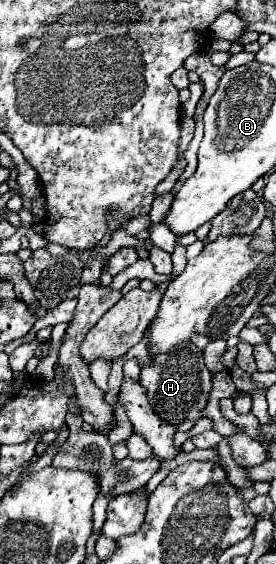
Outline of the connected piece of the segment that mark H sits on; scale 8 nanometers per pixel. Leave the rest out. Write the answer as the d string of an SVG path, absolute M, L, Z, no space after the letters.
M188 343L178 353L154 357L154 365L142 369L140 385L144 385L154 413L170 425L180 425L186 419L198 421L202 417L202 411L208 405L208 393L212 389L212 373L204 371L202 353L192 343Z

